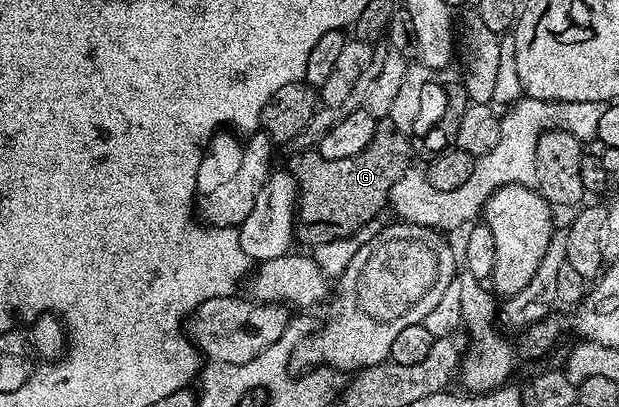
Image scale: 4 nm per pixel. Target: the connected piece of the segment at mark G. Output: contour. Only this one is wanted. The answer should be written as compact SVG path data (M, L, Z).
M381 118L377 121L375 138L367 142L367 150L362 150L352 158L323 158L320 151L301 150L298 156L293 156L287 164L288 171L292 172L297 179L297 200L386 200L392 187L395 186L406 171L411 168L409 162L410 137L405 136L393 125L388 118Z

